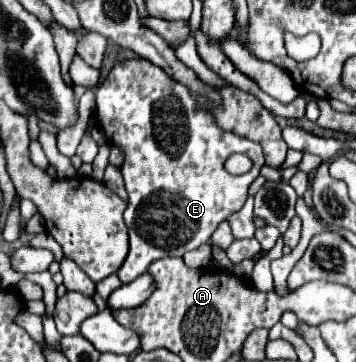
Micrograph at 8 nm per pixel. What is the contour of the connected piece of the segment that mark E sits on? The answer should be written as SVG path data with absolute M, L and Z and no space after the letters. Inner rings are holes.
M142 57L122 59L114 63L104 83L96 91L96 117L110 143L118 145L126 155L120 169L128 191L124 221L130 235L130 253L118 271L122 283L134 281L150 267L150 263L154 263L154 259L184 255L186 251L208 243L216 227L232 213L242 209L248 199L250 183L260 175L260 169L264 167L264 155L258 143L218 129L214 119L206 115L206 111L200 111L200 107L192 101L190 91L182 83L162 71L162 67ZM234 153L244 153L254 161L250 173L230 175L226 171L224 163Z

